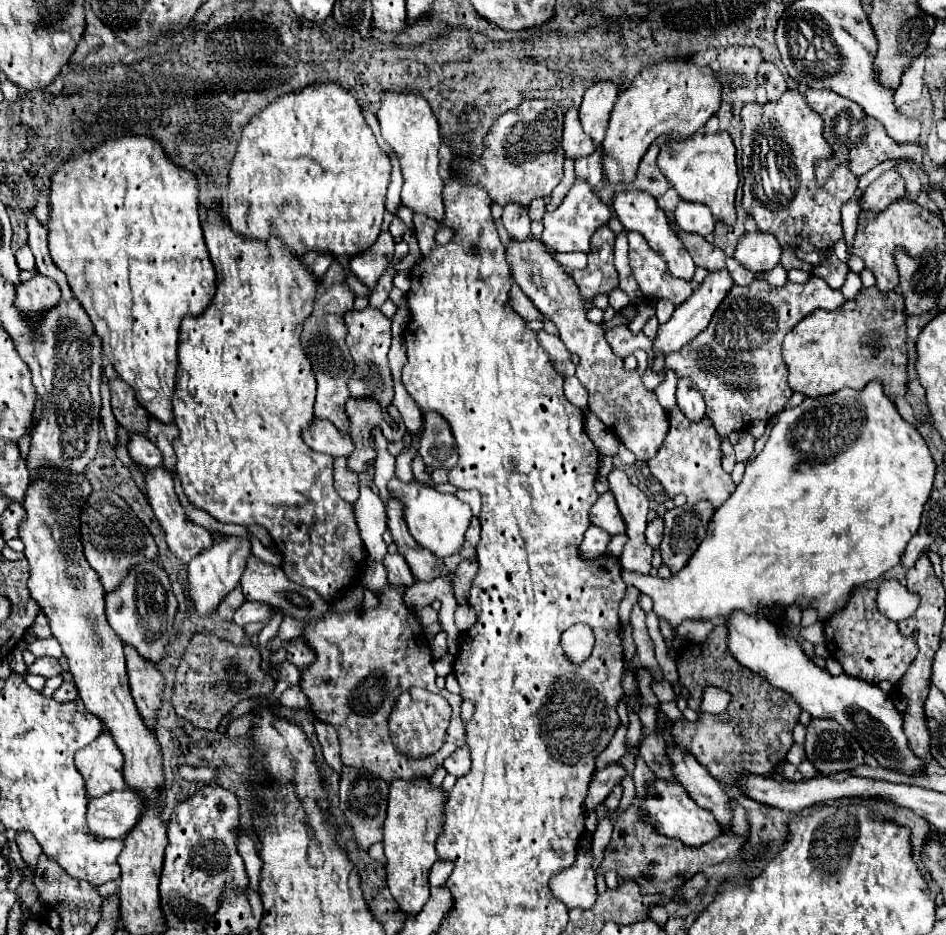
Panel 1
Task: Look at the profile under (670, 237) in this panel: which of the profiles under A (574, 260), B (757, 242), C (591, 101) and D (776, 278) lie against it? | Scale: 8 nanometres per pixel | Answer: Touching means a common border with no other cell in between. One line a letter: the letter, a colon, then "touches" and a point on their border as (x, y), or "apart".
A: apart
B: apart
C: apart
D: apart

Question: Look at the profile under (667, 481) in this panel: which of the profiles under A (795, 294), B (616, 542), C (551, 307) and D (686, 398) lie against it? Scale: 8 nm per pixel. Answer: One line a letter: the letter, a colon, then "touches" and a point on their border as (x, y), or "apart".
A: touches (713, 425)
B: apart
C: touches (664, 438)
D: touches (686, 415)

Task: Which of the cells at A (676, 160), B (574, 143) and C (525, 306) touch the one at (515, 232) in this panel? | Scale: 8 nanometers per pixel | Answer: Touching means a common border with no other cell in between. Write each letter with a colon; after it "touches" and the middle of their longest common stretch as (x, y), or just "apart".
A: apart
B: apart
C: apart

